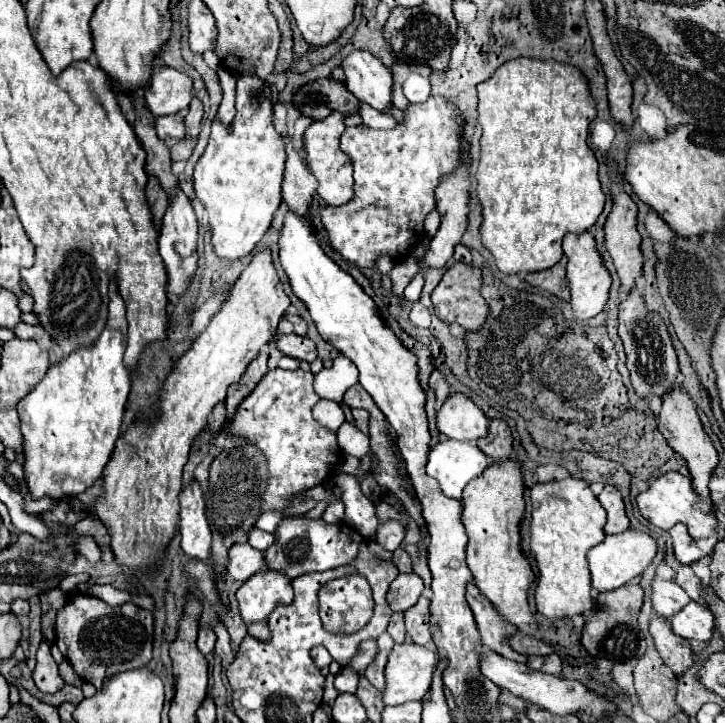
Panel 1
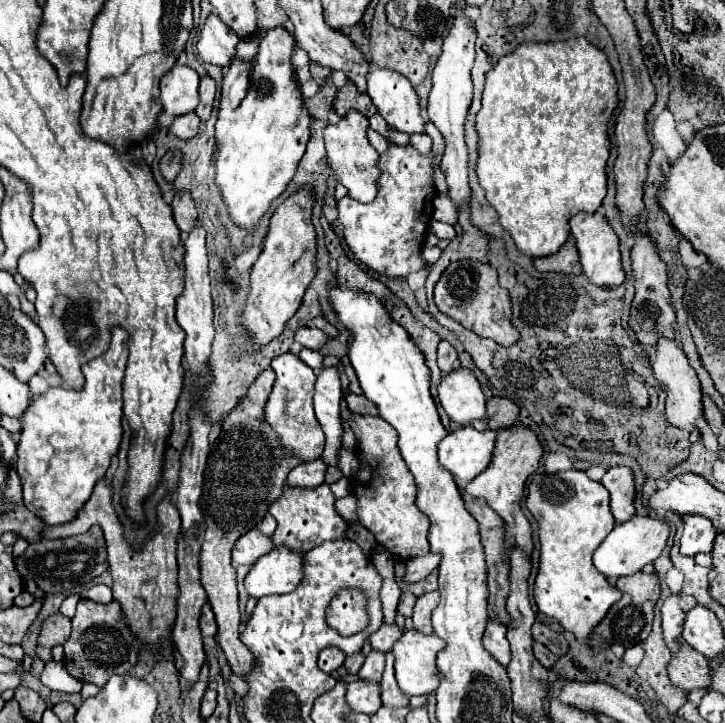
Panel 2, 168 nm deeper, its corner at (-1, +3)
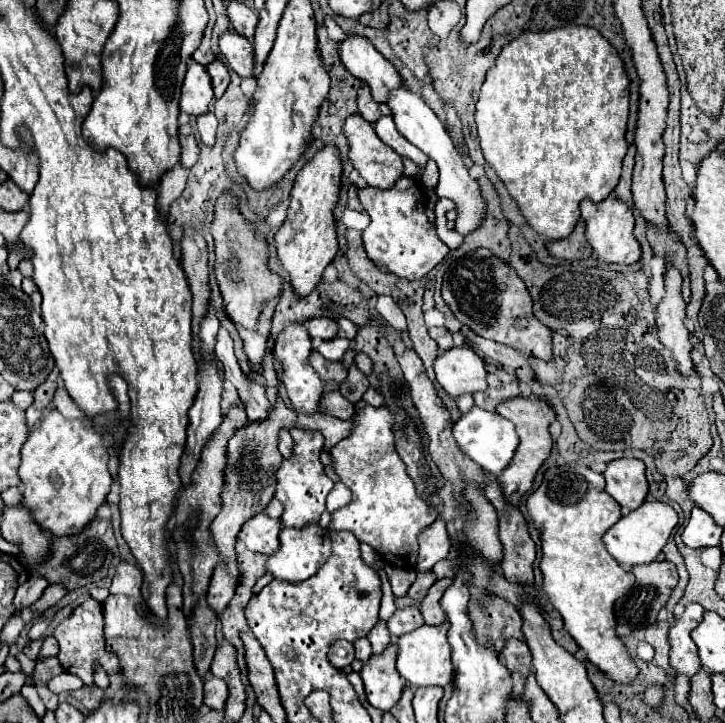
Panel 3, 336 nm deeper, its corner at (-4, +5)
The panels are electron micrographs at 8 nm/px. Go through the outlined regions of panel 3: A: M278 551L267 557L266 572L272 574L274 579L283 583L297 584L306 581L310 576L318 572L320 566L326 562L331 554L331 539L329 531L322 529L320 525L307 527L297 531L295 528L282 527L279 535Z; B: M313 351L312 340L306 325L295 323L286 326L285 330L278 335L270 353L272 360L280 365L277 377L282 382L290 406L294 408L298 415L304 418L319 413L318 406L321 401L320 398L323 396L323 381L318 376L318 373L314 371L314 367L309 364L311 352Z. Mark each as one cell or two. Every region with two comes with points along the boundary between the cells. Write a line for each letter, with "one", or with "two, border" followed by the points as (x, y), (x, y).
A: one
B: one

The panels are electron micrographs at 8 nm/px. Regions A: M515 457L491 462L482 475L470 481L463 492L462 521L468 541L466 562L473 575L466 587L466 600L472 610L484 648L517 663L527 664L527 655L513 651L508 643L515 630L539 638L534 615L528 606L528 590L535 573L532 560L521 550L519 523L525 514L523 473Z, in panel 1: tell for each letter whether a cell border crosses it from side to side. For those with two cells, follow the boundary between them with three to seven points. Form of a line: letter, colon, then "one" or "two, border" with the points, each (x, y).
A: two, border (473, 580), (472, 582), (491, 603), (493, 608), (516, 629)

